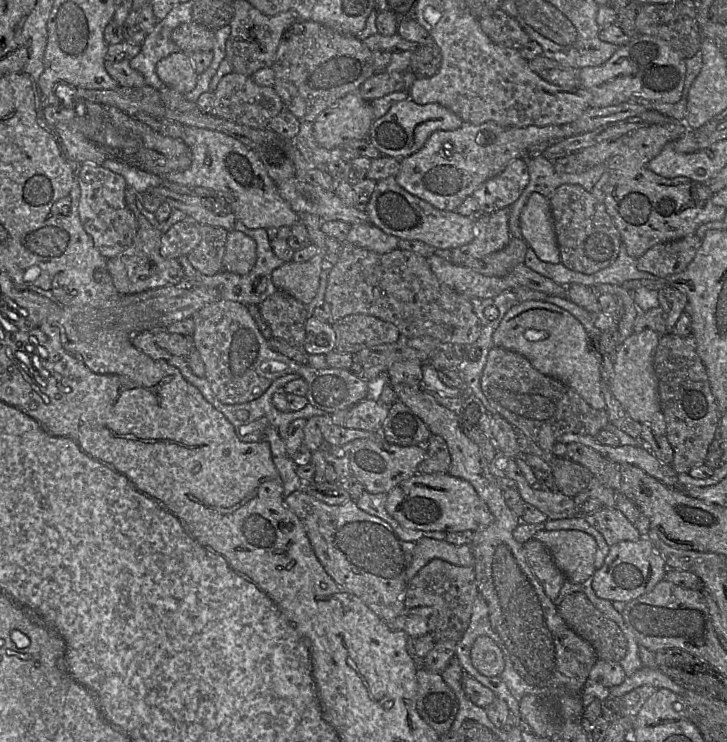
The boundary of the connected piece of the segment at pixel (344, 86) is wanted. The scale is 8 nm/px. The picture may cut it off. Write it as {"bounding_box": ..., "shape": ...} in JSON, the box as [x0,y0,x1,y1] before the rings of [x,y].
{"bounding_box":[272,20,375,122],"shape":[[[304,20],[294,23],[282,36],[272,69],[275,72],[274,89],[280,96],[284,109],[291,112],[300,122],[313,122],[326,108],[345,95],[358,92],[365,80],[375,72],[372,51],[356,36],[343,35],[320,23]]]}

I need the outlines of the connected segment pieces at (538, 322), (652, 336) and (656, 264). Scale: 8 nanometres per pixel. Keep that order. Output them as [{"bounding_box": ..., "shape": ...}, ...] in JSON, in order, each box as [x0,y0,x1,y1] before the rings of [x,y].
[{"bounding_box":[493,301,605,409],"shape":[[[546,301],[518,302],[507,311],[494,331],[493,342],[497,347],[521,354],[540,373],[572,388],[592,408],[605,409],[600,369],[591,346],[591,337],[568,311]]]},{"bounding_box":[608,329,666,435],"shape":[[[651,329],[632,333],[621,343],[613,360],[613,376],[608,386],[630,417],[647,424],[658,435],[665,435],[666,424],[660,406],[658,380],[655,374],[653,358],[660,336]]]},{"bounding_box":[636,234,700,278],"shape":[[[696,234],[656,244],[636,259],[636,268],[658,278],[680,273],[692,262],[700,245]]]}]

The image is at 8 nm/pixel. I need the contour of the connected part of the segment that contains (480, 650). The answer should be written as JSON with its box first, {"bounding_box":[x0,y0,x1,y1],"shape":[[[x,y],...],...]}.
{"bounding_box":[470,636,505,677],"shape":[[[479,636],[475,639],[470,658],[475,669],[487,677],[500,676],[505,667],[502,650],[488,636]]]}

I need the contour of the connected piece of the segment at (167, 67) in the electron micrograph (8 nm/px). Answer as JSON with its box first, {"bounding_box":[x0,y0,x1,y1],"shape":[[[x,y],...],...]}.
{"bounding_box":[156,52,199,95],"shape":[[[184,52],[171,54],[159,61],[156,72],[164,85],[184,95],[195,88],[199,76],[190,56]]]}

